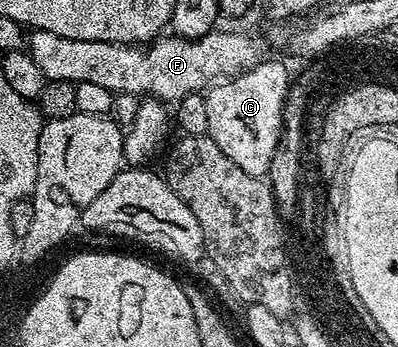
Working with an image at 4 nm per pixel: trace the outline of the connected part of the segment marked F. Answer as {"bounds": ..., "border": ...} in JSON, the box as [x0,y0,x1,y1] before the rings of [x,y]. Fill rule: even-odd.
{"bounds":[28,28,260,104],"border":[[[222,28],[215,29],[213,32],[205,34],[203,38],[179,38],[177,36],[159,36],[149,44],[127,44],[125,42],[101,42],[100,40],[68,40],[64,36],[56,36],[56,32],[44,32],[43,30],[31,29],[28,34],[28,53],[32,56],[32,60],[36,60],[40,72],[44,72],[44,76],[51,82],[72,82],[84,84],[100,84],[104,88],[108,88],[115,95],[121,94],[142,94],[138,96],[149,96],[158,99],[163,104],[177,103],[178,99],[188,96],[189,94],[199,93],[200,88],[209,87],[211,84],[217,83],[219,80],[233,78],[236,74],[242,74],[246,70],[250,70],[253,66],[257,66],[260,61],[258,55],[258,46],[252,39],[244,34],[225,34]]]}

